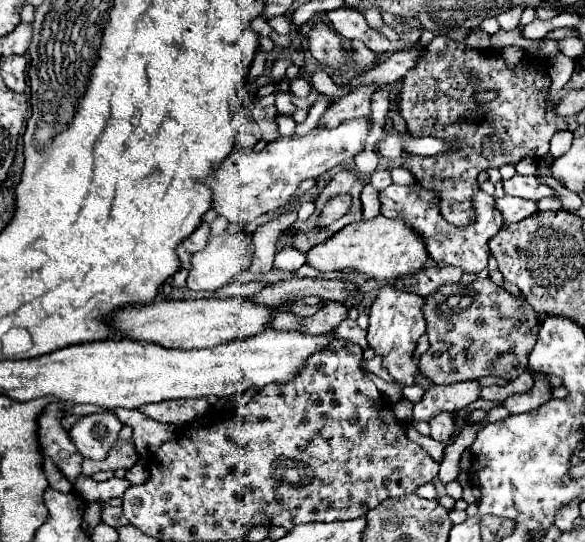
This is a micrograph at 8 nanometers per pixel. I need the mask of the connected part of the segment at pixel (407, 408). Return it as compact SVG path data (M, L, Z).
M401 399L401 401L393 403L391 409L393 409L393 413L395 413L395 417L397 417L399 421L411 421L411 411L413 411L413 403L411 403L411 401Z

